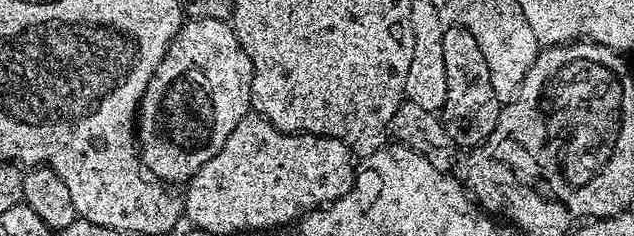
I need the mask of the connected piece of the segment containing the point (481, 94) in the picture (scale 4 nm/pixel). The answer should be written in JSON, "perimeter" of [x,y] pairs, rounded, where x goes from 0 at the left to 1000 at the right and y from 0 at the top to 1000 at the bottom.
{"perimeter":[[[705,110],[697,140],[700,174],[700,343],[703,407],[694,475],[694,500],[703,525],[703,559],[718,627],[746,631],[765,610],[767,589],[782,547],[793,441],[785,432],[776,377],[776,309],[770,309],[770,258],[763,258],[763,220],[751,157],[730,114]]]}

